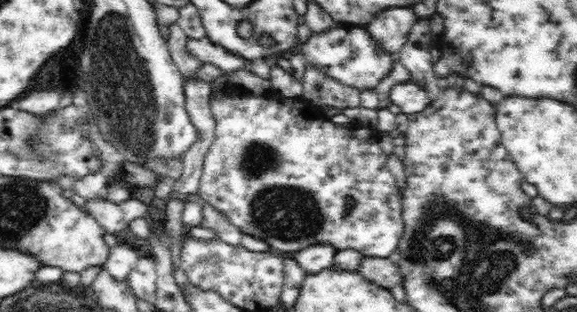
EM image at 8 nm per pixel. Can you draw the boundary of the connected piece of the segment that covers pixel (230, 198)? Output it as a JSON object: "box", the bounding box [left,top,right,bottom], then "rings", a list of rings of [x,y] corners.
{"box":[196,85,405,258],"rings":[[[242,85],[223,86],[223,91],[211,91],[209,94],[209,108],[216,120],[214,143],[205,155],[201,180],[196,193],[198,193],[209,206],[213,206],[219,215],[227,218],[229,223],[239,228],[242,233],[255,236],[263,240],[271,249],[279,252],[298,252],[309,246],[327,244],[337,251],[353,250],[365,257],[373,256],[386,258],[399,250],[400,241],[405,230],[405,222],[402,220],[403,189],[395,185],[395,177],[387,167],[387,155],[379,148],[379,144],[371,140],[363,140],[359,136],[349,134],[347,128],[341,124],[335,124],[329,120],[315,120],[305,110],[301,110],[299,99],[287,98],[274,89],[265,90],[265,94],[255,94]]]}

